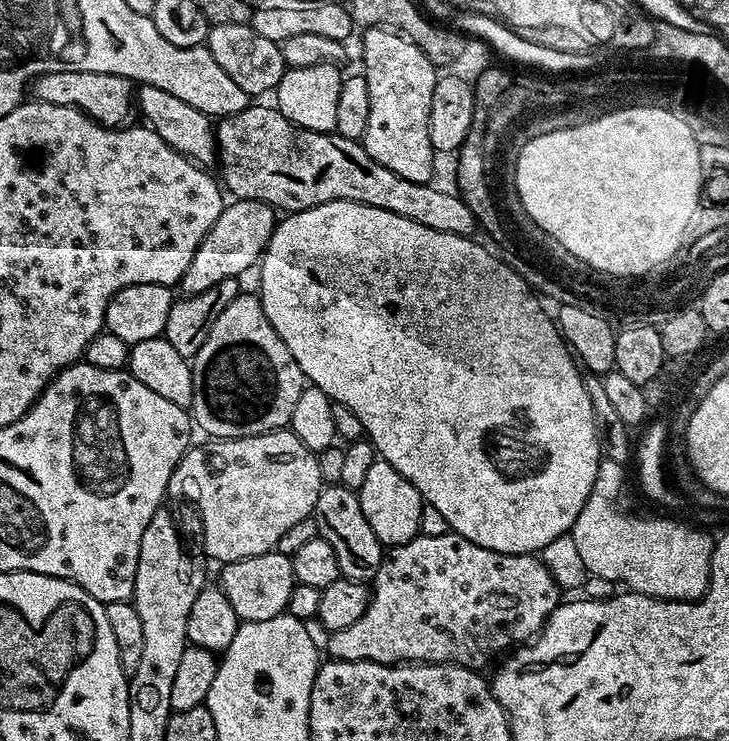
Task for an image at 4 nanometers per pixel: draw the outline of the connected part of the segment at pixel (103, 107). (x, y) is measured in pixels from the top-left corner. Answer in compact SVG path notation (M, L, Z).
M62 70L37 76L30 85L30 92L35 99L53 104L77 108L97 124L106 128L118 128L125 123L124 120L134 112L134 84L125 76L118 74L98 74L90 70Z

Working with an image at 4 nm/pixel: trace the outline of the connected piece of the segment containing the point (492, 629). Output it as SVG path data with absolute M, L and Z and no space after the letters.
M454 531L446 534L434 534L433 536L417 535L410 542L397 544L387 549L384 560L380 564L380 569L376 572L376 578L370 588L370 599L366 606L366 614L358 618L358 622L353 622L351 626L346 626L346 630L338 630L331 633L327 638L327 655L333 660L349 660L358 662L359 660L369 660L379 664L461 664L463 668L473 670L484 670L484 667L492 659L503 657L509 650L517 646L523 646L535 637L536 633L543 628L550 618L550 614L562 602L562 589L556 585L550 570L532 554L515 556L505 552L495 552L489 548L478 546L470 542L470 538L459 536Z

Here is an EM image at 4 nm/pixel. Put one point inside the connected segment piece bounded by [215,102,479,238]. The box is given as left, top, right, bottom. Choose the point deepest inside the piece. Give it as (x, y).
(263, 156)

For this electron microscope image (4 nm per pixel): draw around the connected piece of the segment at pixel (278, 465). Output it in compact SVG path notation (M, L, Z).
M290 430L267 432L233 440L209 439L208 444L189 447L174 470L175 483L194 480L196 504L200 507L200 520L204 523L204 548L220 560L221 565L232 564L242 558L254 558L275 549L278 538L302 518L316 511L318 494L322 487L317 453L312 452Z

